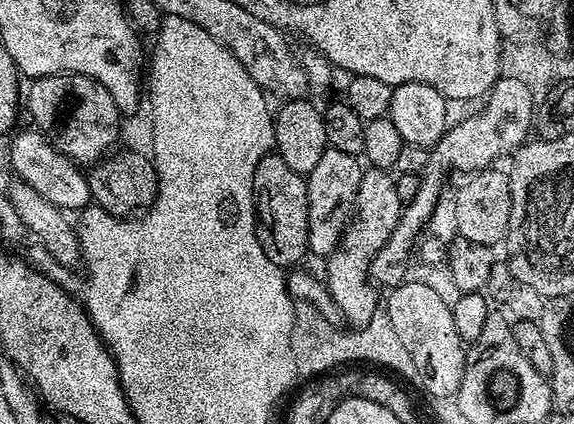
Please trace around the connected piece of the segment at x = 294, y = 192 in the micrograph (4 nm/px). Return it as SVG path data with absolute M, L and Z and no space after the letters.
M272 151L261 159L261 163L257 163L253 175L253 191L255 192L257 232L265 255L269 255L269 259L273 259L273 263L284 271L298 266L300 264L298 261L303 256L308 256L309 253L307 247L307 182L304 174L293 171L293 167L289 167L289 163L285 163L285 159L281 159L278 152Z

